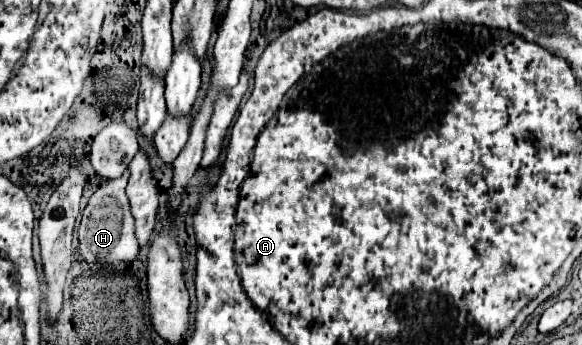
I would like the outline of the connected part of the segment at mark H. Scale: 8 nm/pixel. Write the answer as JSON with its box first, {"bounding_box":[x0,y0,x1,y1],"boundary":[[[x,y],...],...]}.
{"bounding_box":[79,170,137,264],"boundary":[[[125,170],[123,176],[115,180],[105,180],[97,192],[89,198],[83,218],[79,224],[79,252],[87,262],[101,262],[101,264],[111,264],[111,262],[131,262],[137,252],[137,236],[135,236],[135,220],[131,216],[131,206],[129,198],[125,194],[125,186],[129,180],[129,170]]]}

